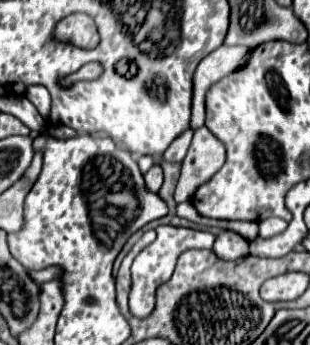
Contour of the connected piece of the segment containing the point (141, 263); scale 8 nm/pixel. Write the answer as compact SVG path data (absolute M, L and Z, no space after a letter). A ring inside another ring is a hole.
M160 225L156 233L158 233L156 241L148 245L132 263L132 291L129 294L129 309L132 315L140 319L147 317L153 311L156 289L172 277L178 255L188 249L212 249L214 239L216 239L208 231L194 231L194 229L172 227L172 225Z

